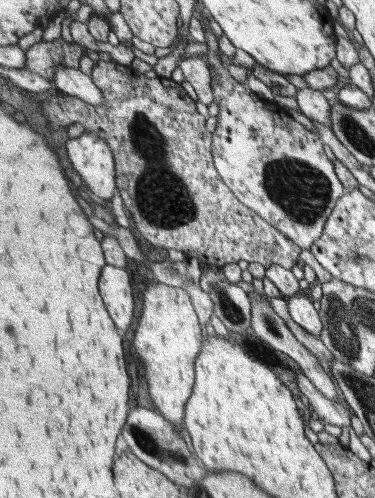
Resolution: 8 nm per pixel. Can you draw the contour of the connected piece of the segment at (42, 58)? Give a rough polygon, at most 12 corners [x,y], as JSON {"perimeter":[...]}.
{"perimeter":[[59,37],[27,49],[25,69],[53,79],[81,68],[86,48]]}

